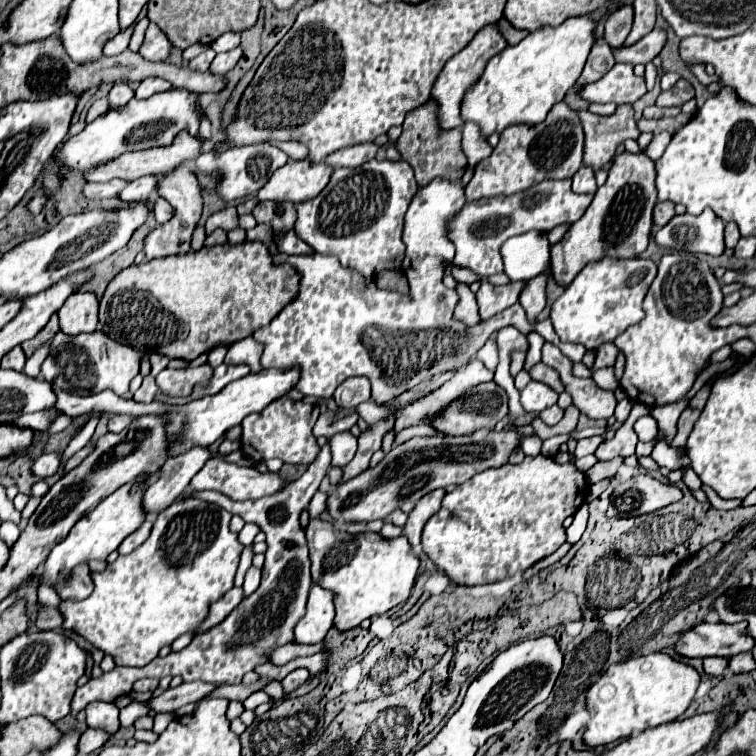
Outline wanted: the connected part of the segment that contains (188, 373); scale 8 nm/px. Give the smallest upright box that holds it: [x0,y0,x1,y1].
[156,364,212,396]

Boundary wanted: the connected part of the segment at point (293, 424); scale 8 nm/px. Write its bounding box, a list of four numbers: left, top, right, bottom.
[242,398,320,464]

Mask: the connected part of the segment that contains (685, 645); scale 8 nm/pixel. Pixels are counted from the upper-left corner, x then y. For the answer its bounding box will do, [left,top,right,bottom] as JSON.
[674,624,754,658]

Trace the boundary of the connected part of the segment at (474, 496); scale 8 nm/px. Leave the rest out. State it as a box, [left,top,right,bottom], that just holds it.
[422,454,586,586]

